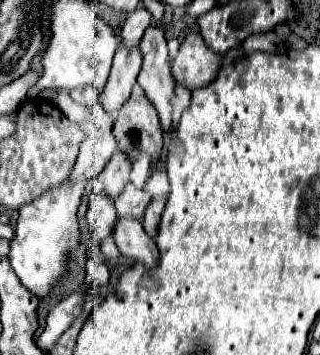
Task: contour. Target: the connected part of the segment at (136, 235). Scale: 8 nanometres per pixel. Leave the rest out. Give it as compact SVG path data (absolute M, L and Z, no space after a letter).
M120 217L112 229L112 239L122 255L132 261L142 261L150 267L158 259L156 243L146 235L142 223L134 217Z

